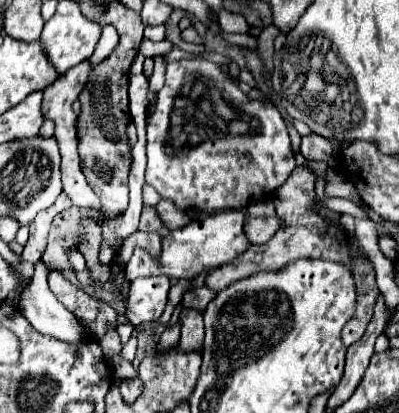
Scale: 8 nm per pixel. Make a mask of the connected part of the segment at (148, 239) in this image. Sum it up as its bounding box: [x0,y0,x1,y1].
[119,231,161,266]

